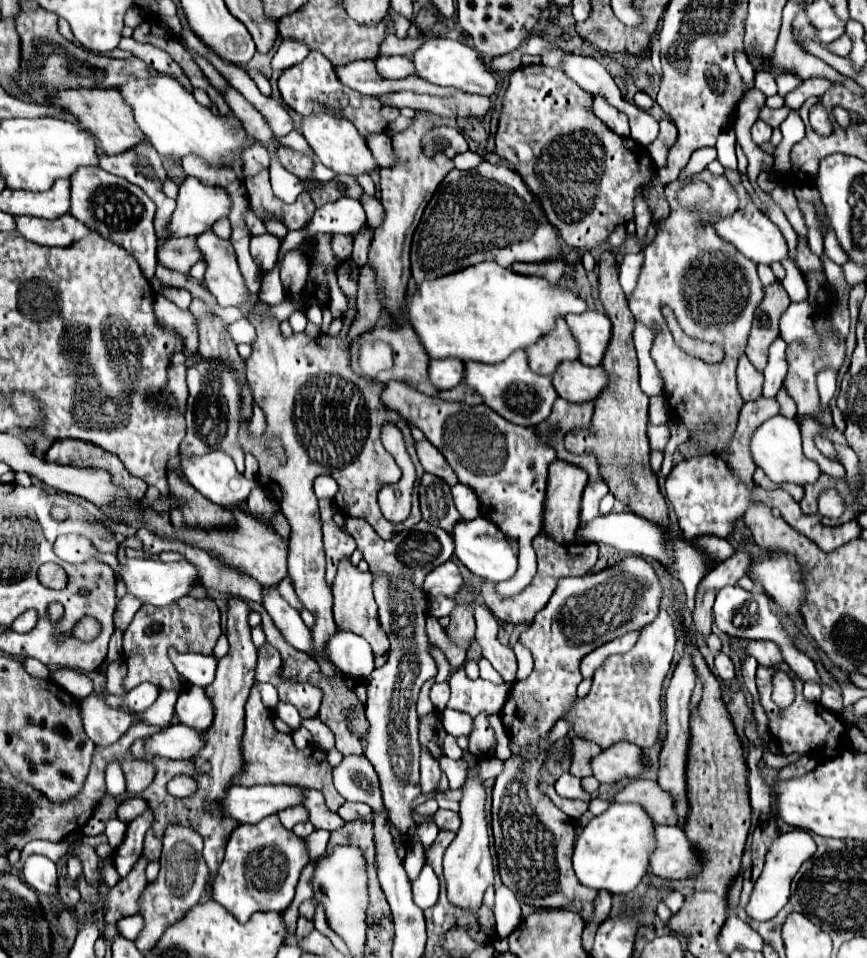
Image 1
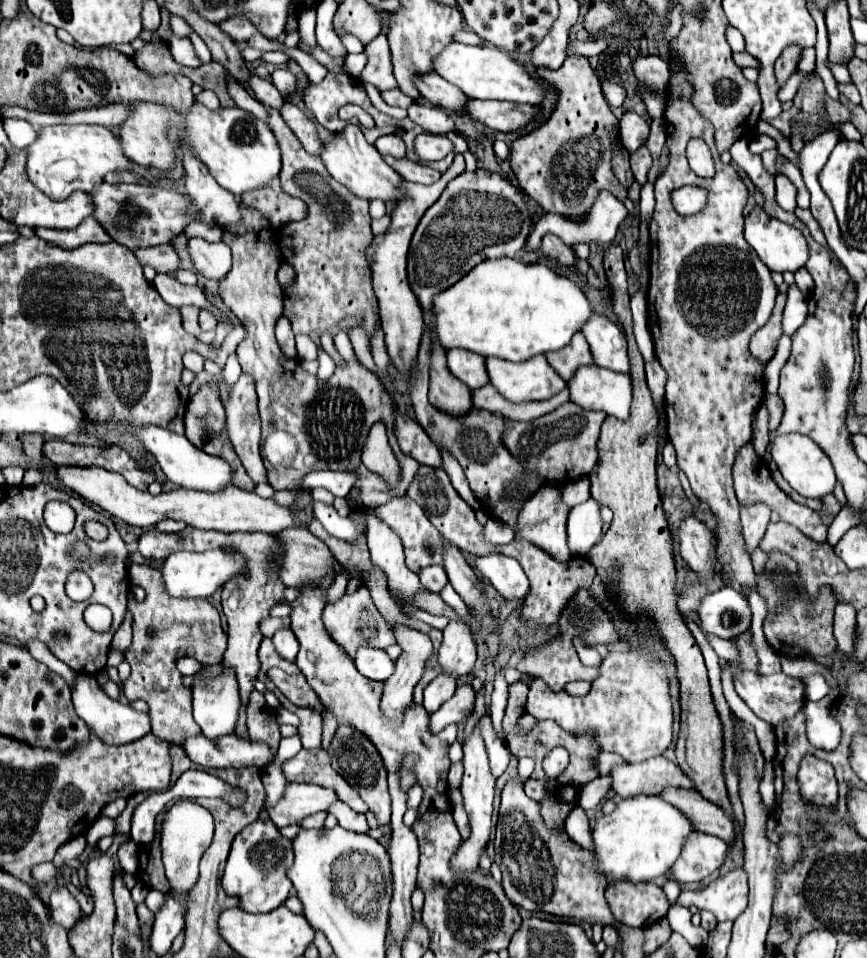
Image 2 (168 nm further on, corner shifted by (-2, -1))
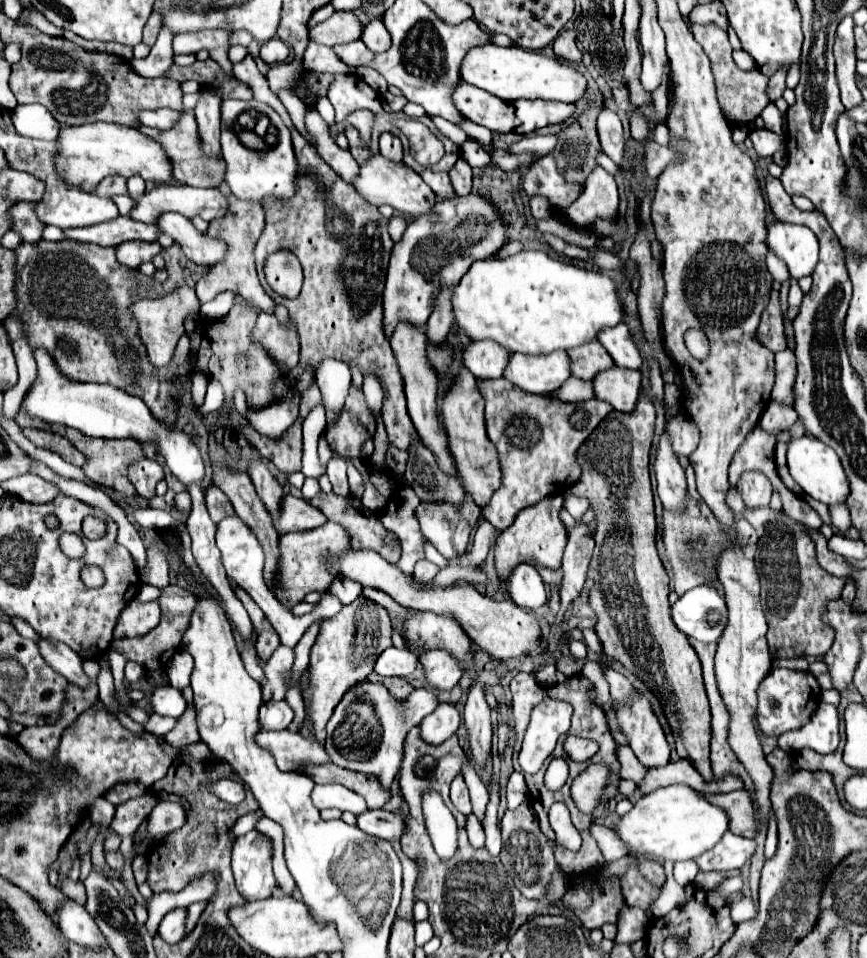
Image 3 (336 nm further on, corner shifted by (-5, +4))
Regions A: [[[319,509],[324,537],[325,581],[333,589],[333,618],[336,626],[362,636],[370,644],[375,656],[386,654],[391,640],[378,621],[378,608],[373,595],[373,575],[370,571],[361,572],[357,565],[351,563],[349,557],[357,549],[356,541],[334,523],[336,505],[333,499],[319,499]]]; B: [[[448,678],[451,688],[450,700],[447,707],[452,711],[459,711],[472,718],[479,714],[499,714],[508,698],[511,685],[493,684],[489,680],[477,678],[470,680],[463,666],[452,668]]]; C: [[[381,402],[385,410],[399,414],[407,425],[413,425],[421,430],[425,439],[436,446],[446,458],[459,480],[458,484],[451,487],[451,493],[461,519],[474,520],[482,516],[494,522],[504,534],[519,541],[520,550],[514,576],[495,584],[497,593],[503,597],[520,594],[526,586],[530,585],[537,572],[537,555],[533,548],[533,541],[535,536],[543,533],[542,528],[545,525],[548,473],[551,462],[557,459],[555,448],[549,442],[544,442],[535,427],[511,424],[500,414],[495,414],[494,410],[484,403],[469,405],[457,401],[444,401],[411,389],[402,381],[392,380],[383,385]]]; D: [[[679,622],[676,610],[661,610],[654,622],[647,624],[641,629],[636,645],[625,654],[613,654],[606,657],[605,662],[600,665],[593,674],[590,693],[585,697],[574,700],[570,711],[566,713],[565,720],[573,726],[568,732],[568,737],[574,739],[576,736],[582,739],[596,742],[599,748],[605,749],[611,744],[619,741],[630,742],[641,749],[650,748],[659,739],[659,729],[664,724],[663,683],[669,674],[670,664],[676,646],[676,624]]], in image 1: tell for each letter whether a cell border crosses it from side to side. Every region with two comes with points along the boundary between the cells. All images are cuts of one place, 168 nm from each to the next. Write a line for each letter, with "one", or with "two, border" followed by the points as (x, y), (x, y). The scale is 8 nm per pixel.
A: two, border (348, 557), (344, 557), (337, 564), (332, 587)
B: one
C: two, border (459, 483), (465, 483), (476, 494), (479, 502), (479, 515)
D: one

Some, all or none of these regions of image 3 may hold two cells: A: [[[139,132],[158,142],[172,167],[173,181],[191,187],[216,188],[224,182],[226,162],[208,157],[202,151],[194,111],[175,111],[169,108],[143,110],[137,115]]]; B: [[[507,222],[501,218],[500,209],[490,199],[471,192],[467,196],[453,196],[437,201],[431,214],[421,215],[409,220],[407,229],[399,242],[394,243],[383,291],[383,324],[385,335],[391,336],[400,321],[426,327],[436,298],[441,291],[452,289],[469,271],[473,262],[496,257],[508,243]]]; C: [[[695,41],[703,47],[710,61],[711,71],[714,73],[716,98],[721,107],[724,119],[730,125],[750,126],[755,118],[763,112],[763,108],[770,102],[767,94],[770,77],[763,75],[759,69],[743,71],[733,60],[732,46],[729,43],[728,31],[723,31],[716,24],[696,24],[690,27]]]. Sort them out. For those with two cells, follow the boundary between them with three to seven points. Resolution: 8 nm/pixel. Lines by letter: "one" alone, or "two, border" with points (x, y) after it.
A: two, border (182, 111), (174, 123), (165, 129), (142, 125)
B: one
C: one

